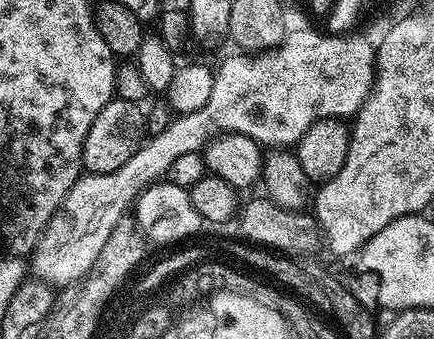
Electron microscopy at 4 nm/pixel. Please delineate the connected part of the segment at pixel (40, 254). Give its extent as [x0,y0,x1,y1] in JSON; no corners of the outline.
[29,30,375,282]

